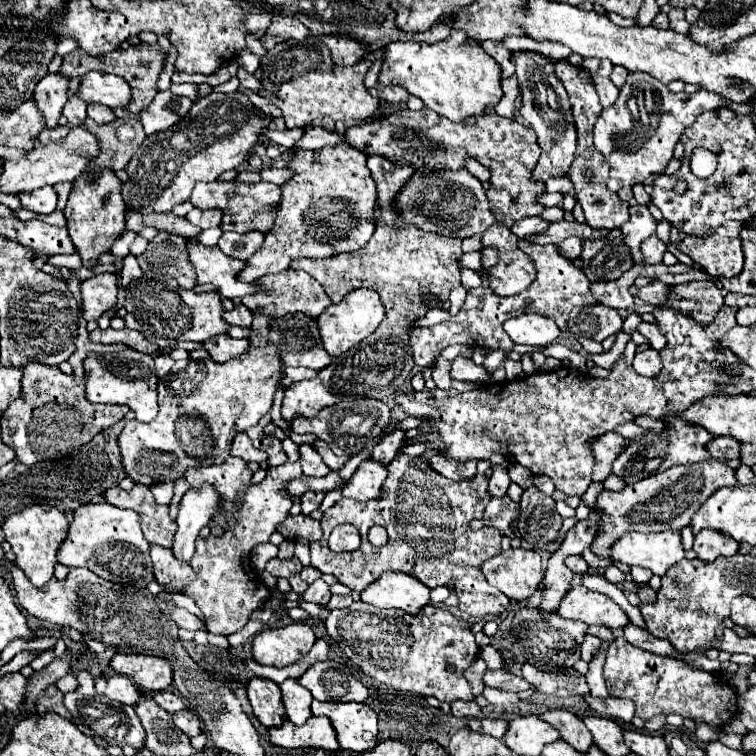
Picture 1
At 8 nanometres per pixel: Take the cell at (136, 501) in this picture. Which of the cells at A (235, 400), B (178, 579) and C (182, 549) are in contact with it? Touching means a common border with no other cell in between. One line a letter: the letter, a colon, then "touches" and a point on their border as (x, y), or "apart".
A: touches (142, 484)
B: touches (161, 545)
C: touches (175, 533)

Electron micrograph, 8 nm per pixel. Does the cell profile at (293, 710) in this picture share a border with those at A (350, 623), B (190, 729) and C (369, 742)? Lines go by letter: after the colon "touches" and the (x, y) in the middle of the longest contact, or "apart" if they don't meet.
A: apart
B: apart
C: touches (310, 707)

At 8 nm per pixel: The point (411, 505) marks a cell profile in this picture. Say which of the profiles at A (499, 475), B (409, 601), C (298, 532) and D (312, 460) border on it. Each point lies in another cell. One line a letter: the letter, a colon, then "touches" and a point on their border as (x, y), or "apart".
A: touches (489, 488)
B: touches (401, 572)
C: touches (322, 532)
D: apart

